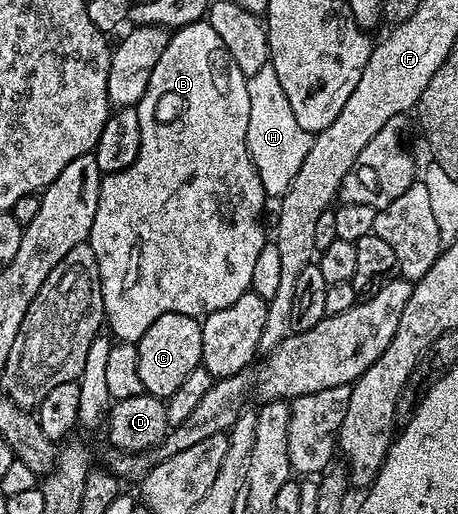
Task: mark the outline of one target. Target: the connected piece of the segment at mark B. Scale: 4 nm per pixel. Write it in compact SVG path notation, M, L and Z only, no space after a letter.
M209 22L189 24L177 29L171 35L164 54L160 54L160 62L152 70L152 78L148 82L148 90L144 90L142 100L136 106L140 118L140 154L132 166L128 166L119 172L111 172L103 175L98 205L96 206L96 218L92 222L89 245L92 254L96 254L96 266L100 266L100 278L102 279L102 297L104 298L105 327L109 335L118 342L137 342L160 318L160 314L188 314L195 318L205 318L216 310L224 310L224 306L232 306L240 294L250 291L252 282L252 269L256 266L256 254L260 254L263 244L267 243L268 236L262 233L258 225L258 219L262 216L262 203L268 200L266 192L262 189L260 178L254 169L252 158L248 154L248 86L247 77L232 62L232 54L220 42L220 34L212 30Z

